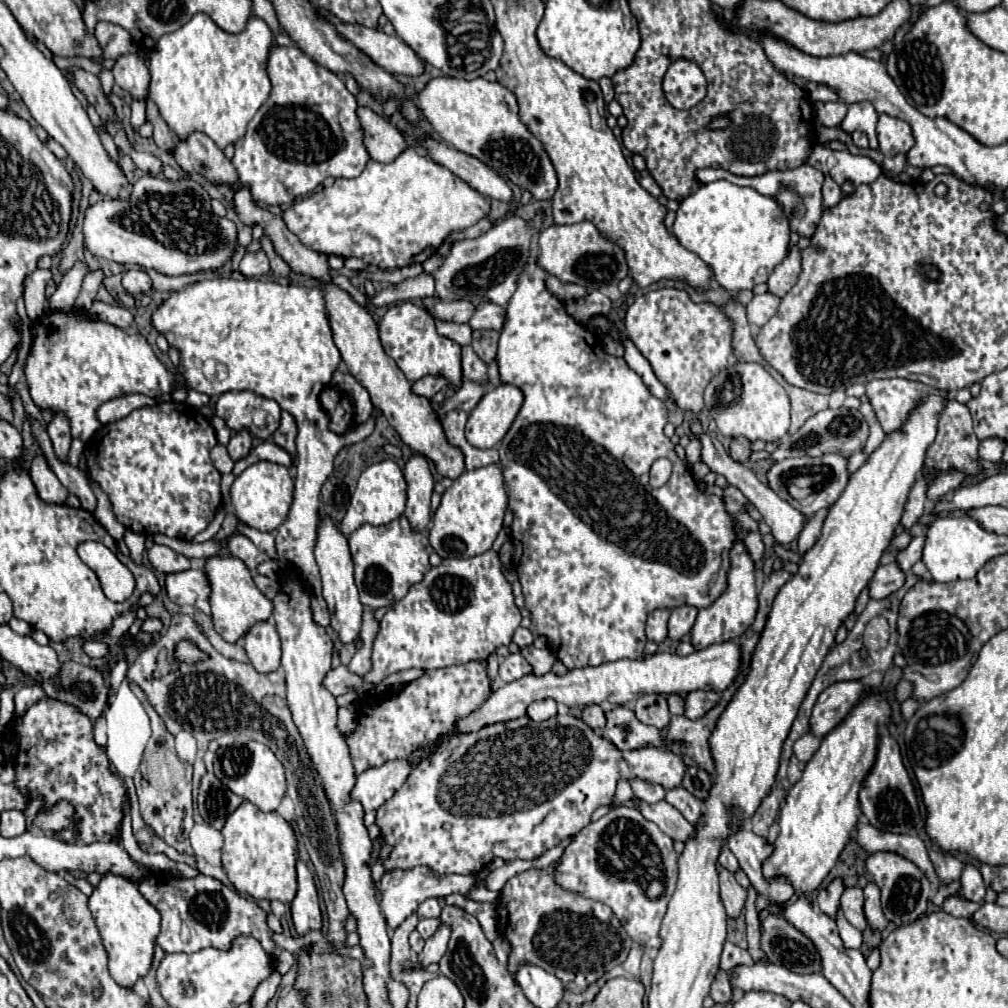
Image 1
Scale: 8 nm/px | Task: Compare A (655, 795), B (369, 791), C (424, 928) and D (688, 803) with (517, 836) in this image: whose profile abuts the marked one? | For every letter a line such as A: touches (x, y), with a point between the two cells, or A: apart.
A: touches (649, 782)
B: touches (409, 774)
C: apart
D: touches (674, 787)

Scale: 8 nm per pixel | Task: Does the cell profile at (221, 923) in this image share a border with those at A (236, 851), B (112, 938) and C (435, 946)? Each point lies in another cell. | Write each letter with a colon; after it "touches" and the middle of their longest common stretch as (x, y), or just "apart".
A: touches (244, 893)
B: touches (154, 908)
C: apart

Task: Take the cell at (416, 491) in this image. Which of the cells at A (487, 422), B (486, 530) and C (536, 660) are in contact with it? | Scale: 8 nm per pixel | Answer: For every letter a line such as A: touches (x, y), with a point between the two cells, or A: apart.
A: apart
B: touches (430, 524)
C: apart

